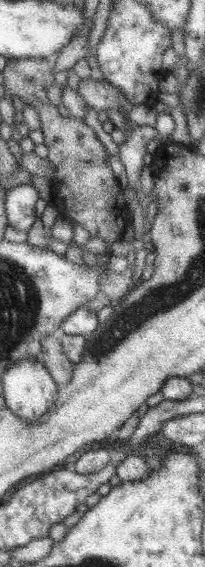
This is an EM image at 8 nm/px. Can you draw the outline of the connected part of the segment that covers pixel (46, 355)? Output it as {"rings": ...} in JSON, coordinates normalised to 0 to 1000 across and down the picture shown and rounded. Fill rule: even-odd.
{"rings":[[[283,586],[254,593],[215,593],[200,598],[200,619],[185,633],[205,637],[259,674],[288,683],[317,681],[337,674],[361,646],[307,623],[278,589]]]}

